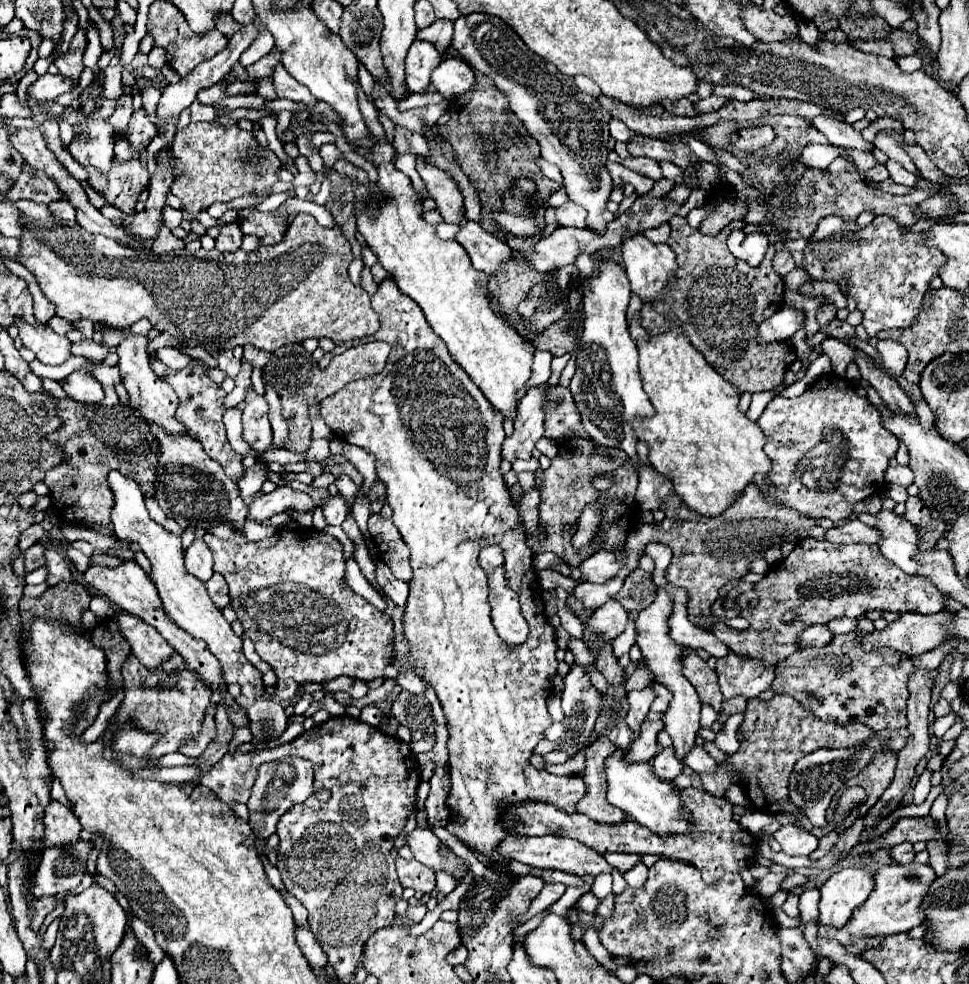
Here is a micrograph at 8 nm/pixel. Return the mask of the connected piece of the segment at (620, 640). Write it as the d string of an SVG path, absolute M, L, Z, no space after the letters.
M633 624L633 628L629 626L623 634L619 634L615 640L613 640L613 650L615 650L615 656L617 658L621 658L623 654L627 654L629 650L631 650L631 646L635 644L635 624Z

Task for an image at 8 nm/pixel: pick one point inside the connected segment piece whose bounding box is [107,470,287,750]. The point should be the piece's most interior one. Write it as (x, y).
(185, 600)

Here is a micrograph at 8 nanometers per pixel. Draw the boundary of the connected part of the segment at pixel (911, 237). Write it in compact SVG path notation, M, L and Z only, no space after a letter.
M827 216L807 240L807 246L803 250L805 270L813 280L829 280L835 284L841 284L841 280L847 276L845 296L857 302L857 310L863 314L863 328L867 334L877 336L883 330L909 328L917 320L921 300L929 290L933 276L937 276L939 268L947 262L947 256L943 256L943 252L925 246L925 242L927 232L909 232L905 226L895 224L891 216L875 216L875 220L863 228L857 222L845 222L839 216Z

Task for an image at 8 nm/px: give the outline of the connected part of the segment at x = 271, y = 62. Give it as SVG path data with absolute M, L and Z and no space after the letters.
M273 48L269 54L265 54L261 60L257 60L255 64L247 66L249 72L249 80L257 80L257 78L269 78L273 68L281 64L281 52L279 48Z

